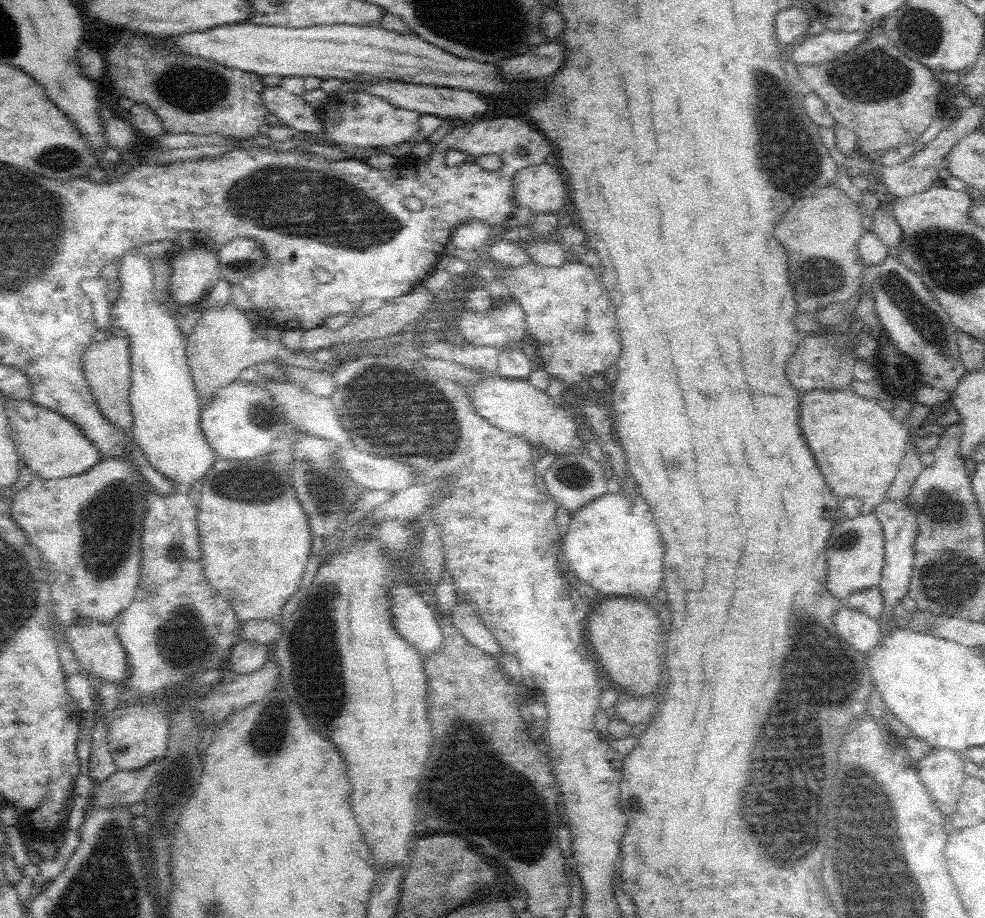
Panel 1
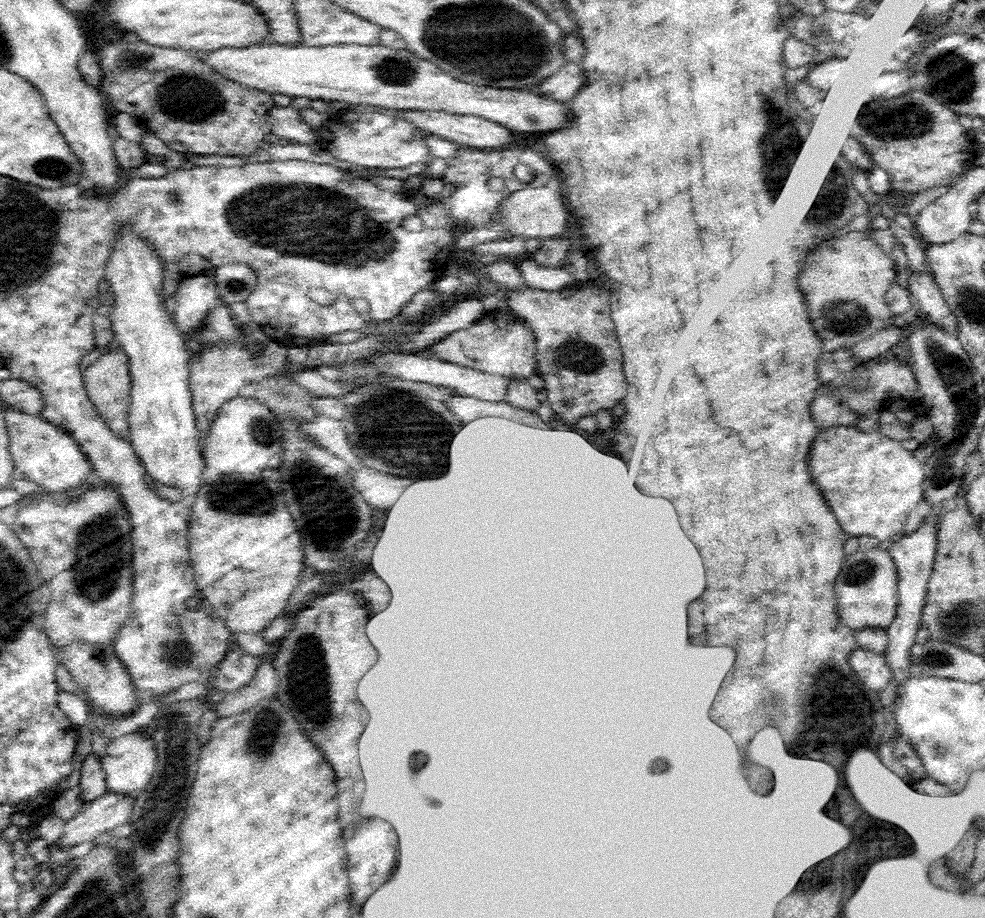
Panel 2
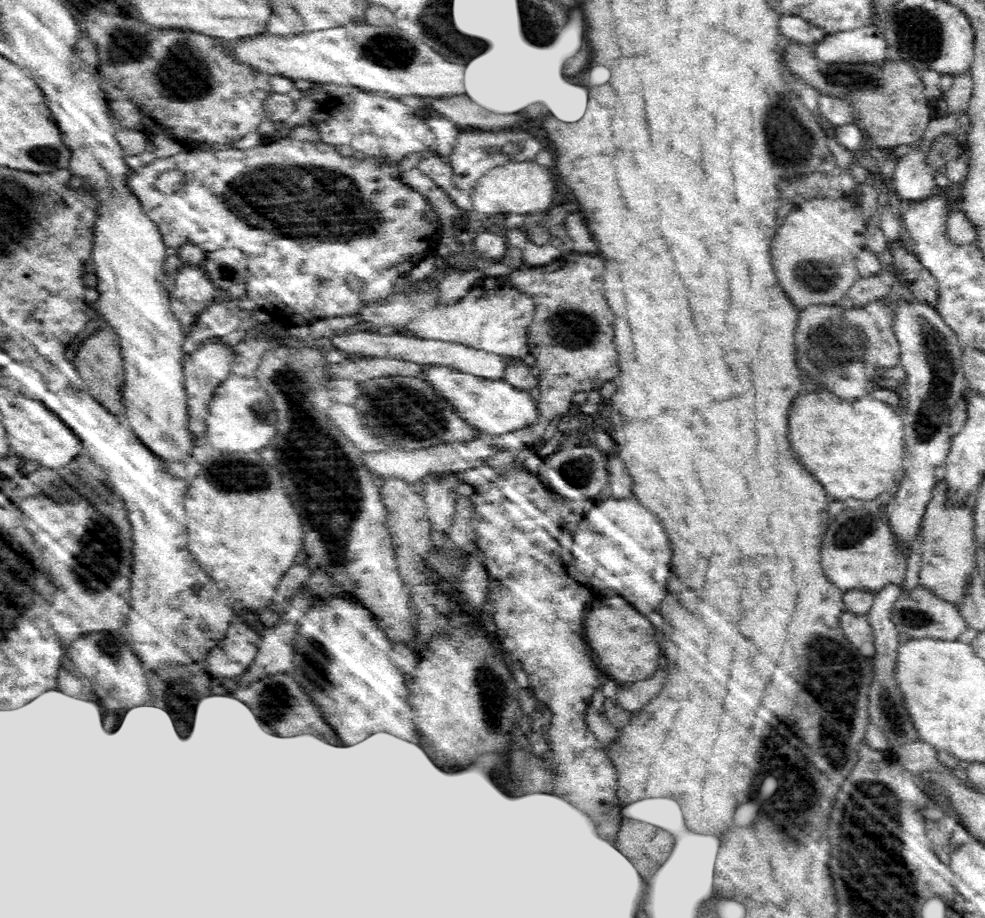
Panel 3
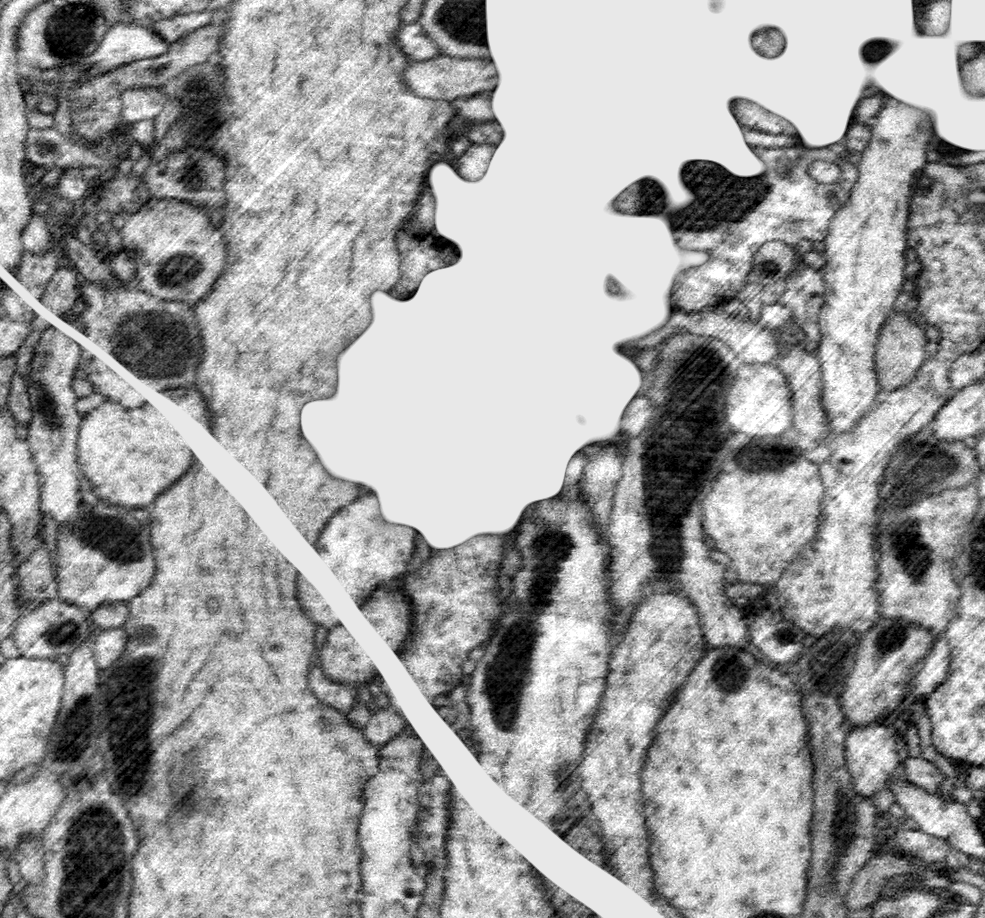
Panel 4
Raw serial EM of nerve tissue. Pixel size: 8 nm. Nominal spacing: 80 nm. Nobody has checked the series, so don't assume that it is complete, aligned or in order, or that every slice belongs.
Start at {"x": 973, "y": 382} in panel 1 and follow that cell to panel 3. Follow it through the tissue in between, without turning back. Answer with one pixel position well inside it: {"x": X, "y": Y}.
{"x": 968, "y": 463}

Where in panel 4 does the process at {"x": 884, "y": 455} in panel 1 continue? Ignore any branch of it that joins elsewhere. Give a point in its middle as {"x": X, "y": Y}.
{"x": 131, "y": 457}

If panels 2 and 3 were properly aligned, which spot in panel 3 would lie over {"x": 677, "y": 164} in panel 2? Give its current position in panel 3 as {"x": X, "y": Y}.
{"x": 672, "y": 138}

